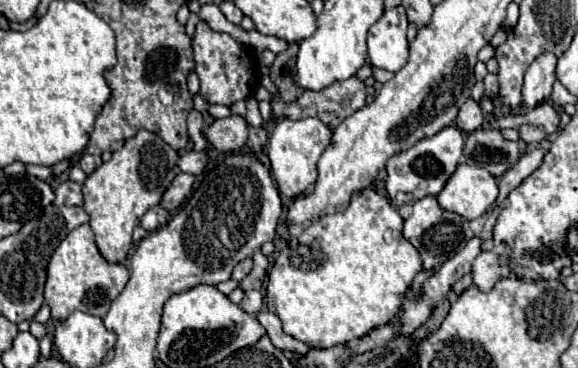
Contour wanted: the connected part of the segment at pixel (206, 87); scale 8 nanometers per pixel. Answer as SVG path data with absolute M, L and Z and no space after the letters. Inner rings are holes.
M199 22L193 38L193 54L195 54L195 72L201 80L201 98L209 104L225 104L231 106L237 100L247 100L253 92L255 80L255 64L251 54L245 54L245 48L229 34L215 32L207 26L207 22Z

